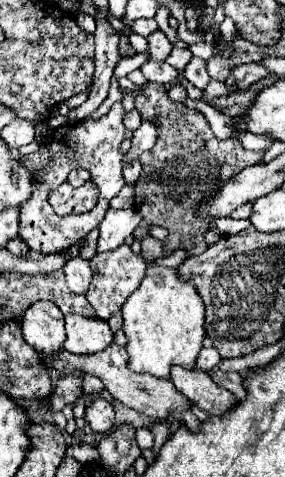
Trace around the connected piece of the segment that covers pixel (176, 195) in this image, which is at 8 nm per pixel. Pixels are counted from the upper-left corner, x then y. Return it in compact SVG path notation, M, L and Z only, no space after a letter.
M146 82L136 90L122 88L136 102L136 110L144 120L154 120L158 126L158 142L152 150L142 154L142 176L136 182L136 208L144 222L162 226L170 232L172 250L184 248L190 256L204 252L204 232L210 228L208 220L196 216L196 206L216 192L216 186L246 166L258 164L262 152L246 150L238 138L218 140L210 130L208 120L186 104L172 102L164 86Z

